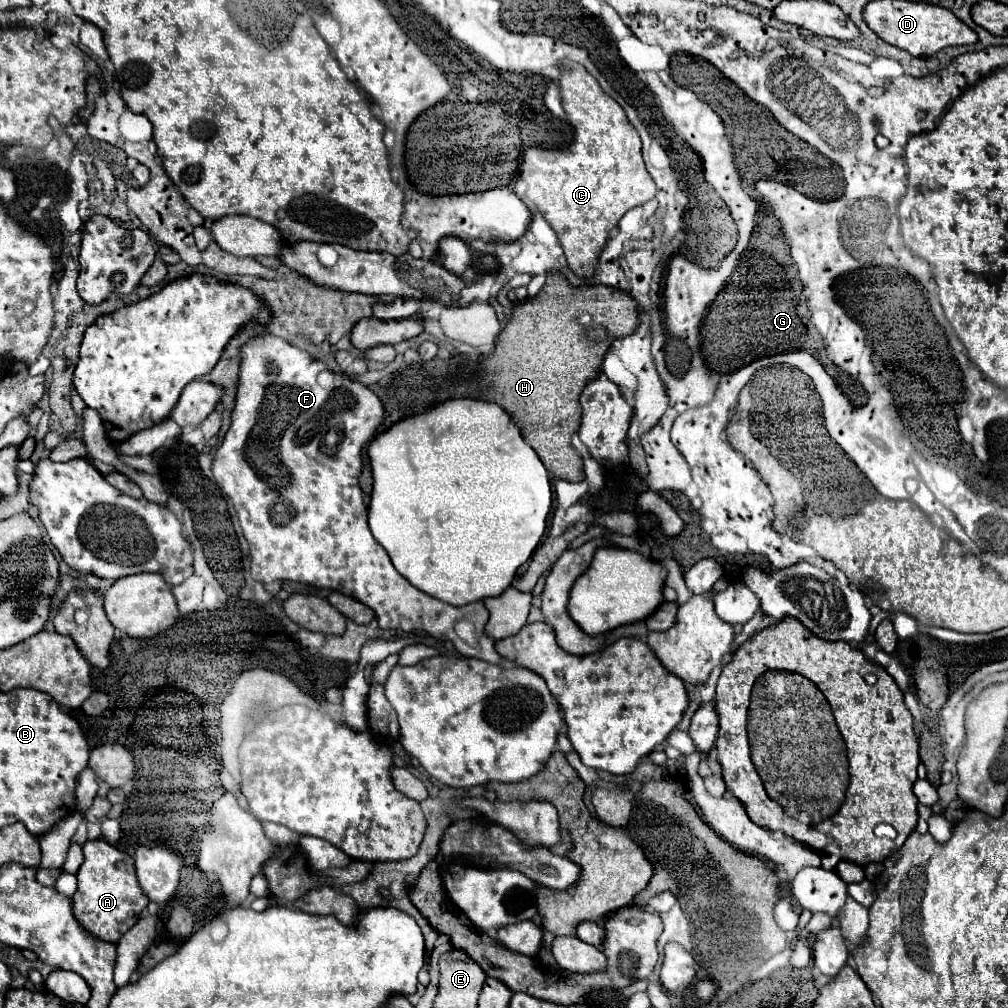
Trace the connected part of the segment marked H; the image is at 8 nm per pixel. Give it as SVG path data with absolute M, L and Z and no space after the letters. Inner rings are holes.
M548 272L544 288L534 298L518 304L508 318L506 328L500 332L496 350L490 356L484 356L482 370L468 378L468 396L500 404L512 416L512 422L520 426L524 440L536 450L552 478L580 482L582 458L572 446L572 436L578 432L582 416L580 392L584 390L584 384L600 374L602 360L612 342L630 336L636 330L636 320L638 306L628 292L610 286L572 286L562 274Z

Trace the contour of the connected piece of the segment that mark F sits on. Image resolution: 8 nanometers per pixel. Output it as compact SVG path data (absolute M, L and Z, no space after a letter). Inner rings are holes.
M262 334L250 338L242 346L232 422L214 454L212 472L236 508L240 528L250 546L252 578L258 582L294 580L318 588L338 590L370 606L376 612L380 628L400 628L404 632L424 630L434 638L452 640L456 650L468 658L500 664L500 654L494 650L494 640L484 634L484 626L488 622L488 610L484 604L476 602L456 608L424 594L396 572L388 552L384 552L368 530L366 506L358 486L358 476L362 472L360 454L362 446L374 436L382 418L382 402L368 386L350 380L340 372L328 370L322 360L288 344L286 340L272 334ZM274 504L286 504L290 514L272 514ZM458 620L474 622L478 646L472 648L456 636L454 624Z

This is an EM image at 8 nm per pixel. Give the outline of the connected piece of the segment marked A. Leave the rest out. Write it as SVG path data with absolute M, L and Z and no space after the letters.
M88 840L84 844L84 864L78 870L78 890L74 892L74 914L76 920L92 934L100 936L104 942L118 942L124 932L128 932L140 912L148 906L148 898L138 886L134 860L130 854L110 846L106 840Z

